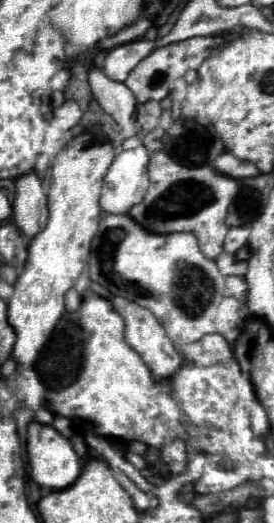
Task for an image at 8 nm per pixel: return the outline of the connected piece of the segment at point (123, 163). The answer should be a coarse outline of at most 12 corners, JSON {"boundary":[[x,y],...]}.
{"boundary":[[148,150],[114,156],[100,206],[124,214],[148,190]]}

